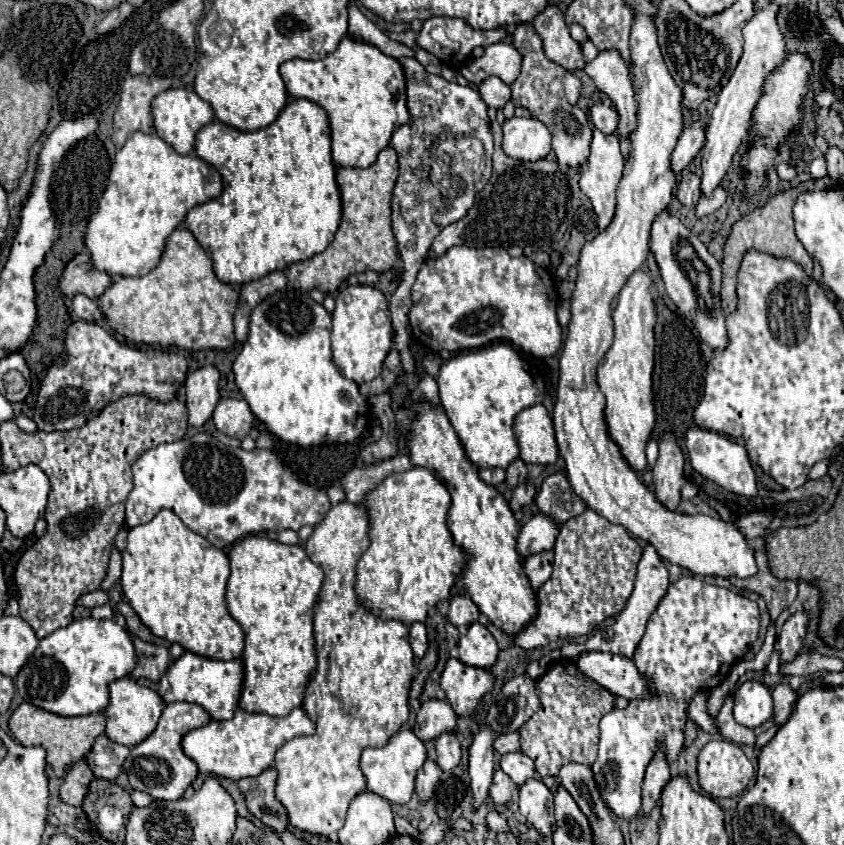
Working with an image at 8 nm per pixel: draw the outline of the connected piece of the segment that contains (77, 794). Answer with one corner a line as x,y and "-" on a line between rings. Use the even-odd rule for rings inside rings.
80,760
78,764
74,764
70,768
70,772
64,778
64,784
60,788
60,798
66,804
72,806
82,806
84,796
88,794
88,786
94,780
94,774
90,772
90,766
86,764
86,760

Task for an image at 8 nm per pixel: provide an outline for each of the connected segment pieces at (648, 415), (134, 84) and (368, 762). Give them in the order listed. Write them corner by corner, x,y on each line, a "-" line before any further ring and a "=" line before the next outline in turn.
648,268
636,270
624,288
618,294
618,304
614,310
614,344
604,354
604,358
598,364
598,386
602,394
606,396
606,422
608,432
612,440
620,446
624,458
630,462
630,466
638,472
646,470
646,444
654,426
654,406
652,406
652,366
654,366
654,326
656,326
656,308
650,294
652,286
652,274
=
126,76
120,92
120,104
114,112
112,140
120,148
134,132
154,132
150,102
156,94
168,90
170,78
160,76
=
402,728
398,730
386,746
382,748
366,748
362,752
362,760
360,760
360,768
366,776
366,790
380,794
382,798
390,800
392,804
406,804
412,796
412,788
414,788
414,780
416,780
416,772
422,768
422,764
426,762
428,752
424,742
414,734
412,728

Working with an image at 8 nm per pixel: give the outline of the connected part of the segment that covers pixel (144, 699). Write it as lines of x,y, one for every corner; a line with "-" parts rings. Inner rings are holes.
122,678
110,684
110,704
104,712
106,716
106,736
118,744
124,744
128,748
140,744
142,740
146,740
146,736
150,736
164,712
164,700
158,696
158,692
154,688
146,688
146,686
138,686
136,680
132,678

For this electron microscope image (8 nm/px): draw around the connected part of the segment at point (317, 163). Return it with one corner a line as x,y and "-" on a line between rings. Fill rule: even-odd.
306,98
290,100
272,124
254,132
240,132
214,120
196,134
196,154
220,172
224,190
218,198
194,206
186,216
186,226
212,258
214,272
222,282
240,286
258,280
322,252
334,240
342,216
342,200
330,150
328,114
316,102

